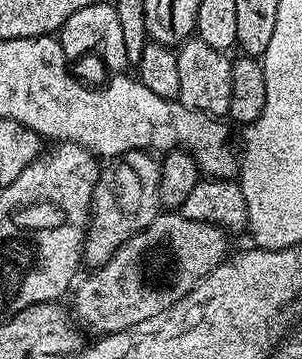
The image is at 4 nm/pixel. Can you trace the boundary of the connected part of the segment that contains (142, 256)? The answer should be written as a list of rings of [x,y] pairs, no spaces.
[[[159,213],[152,225],[120,245],[111,259],[93,268],[91,275],[73,288],[73,314],[79,320],[87,319],[103,336],[163,315],[227,258],[226,239],[227,232],[211,223],[192,221],[180,213]]]

